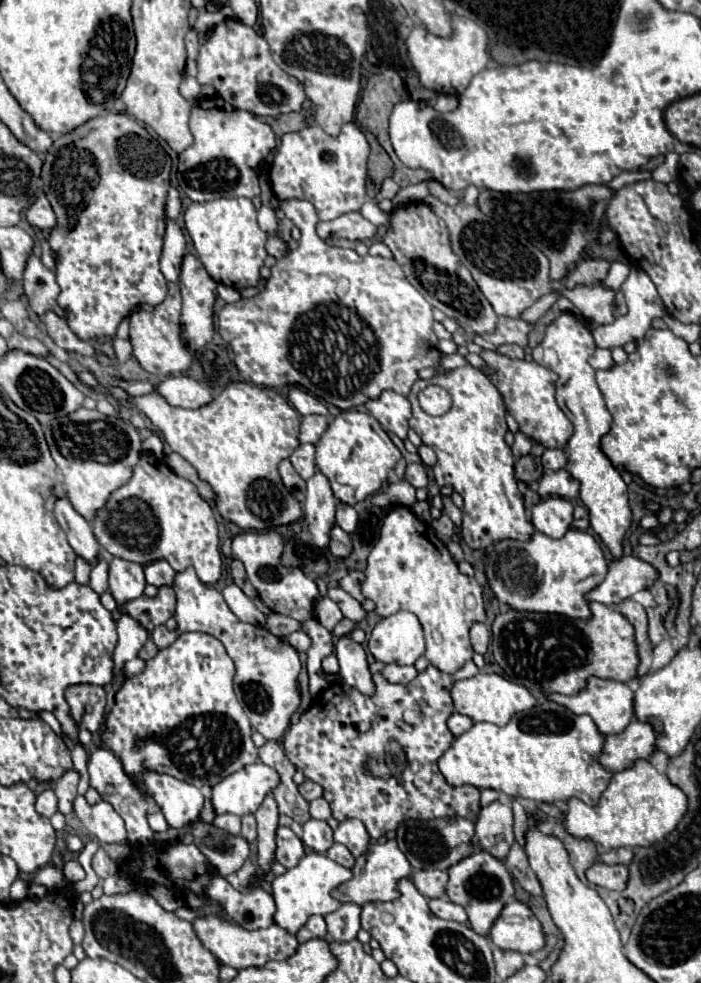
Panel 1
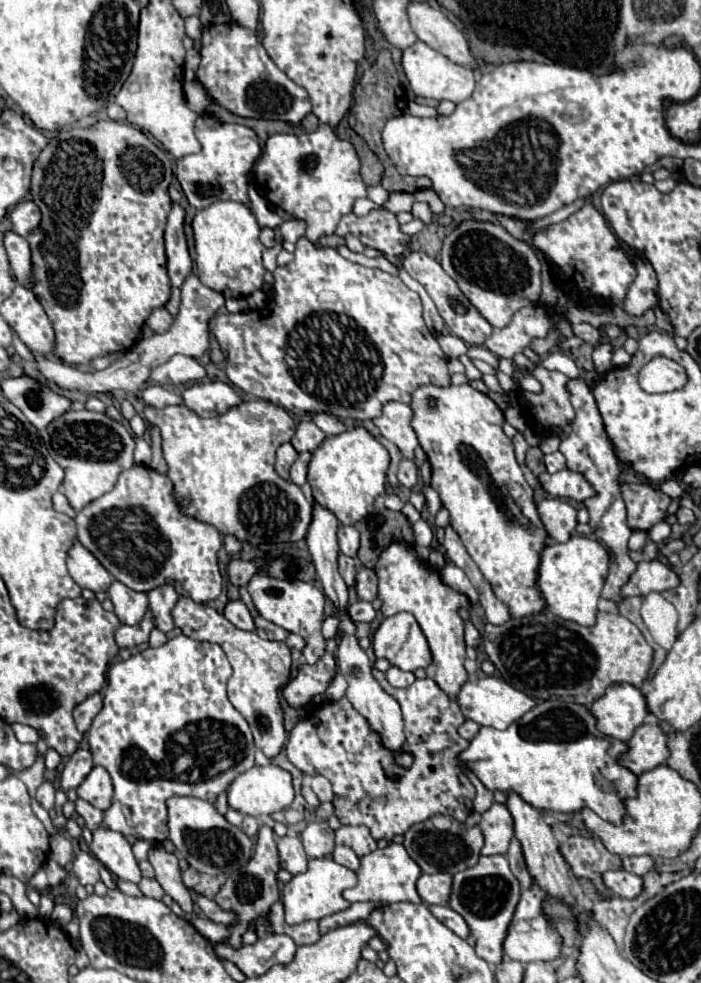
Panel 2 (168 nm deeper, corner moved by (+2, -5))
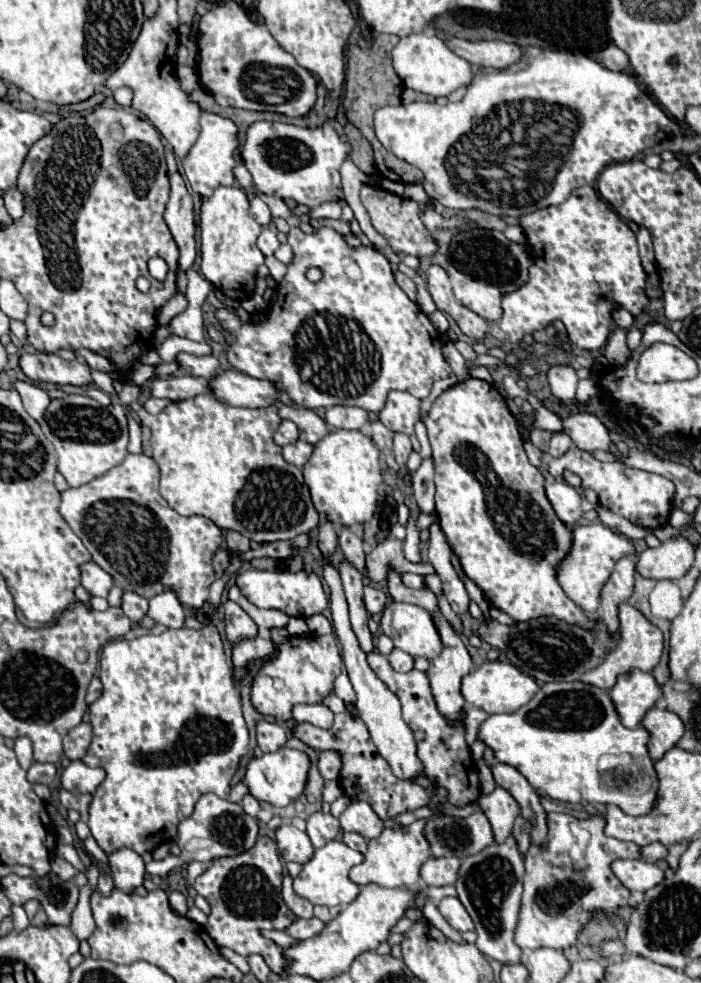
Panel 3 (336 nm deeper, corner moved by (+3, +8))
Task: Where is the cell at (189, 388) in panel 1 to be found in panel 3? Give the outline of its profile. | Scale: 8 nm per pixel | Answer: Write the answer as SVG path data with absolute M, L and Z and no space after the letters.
M239 370L219 372L209 386L221 402L243 408L267 408L277 404L281 396L281 390L271 380L251 378Z

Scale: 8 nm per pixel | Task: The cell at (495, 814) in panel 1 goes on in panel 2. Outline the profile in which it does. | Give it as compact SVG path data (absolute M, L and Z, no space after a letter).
M494 803L488 811L484 811L480 821L480 829L484 835L482 855L504 855L514 835L512 825L512 815L506 805Z

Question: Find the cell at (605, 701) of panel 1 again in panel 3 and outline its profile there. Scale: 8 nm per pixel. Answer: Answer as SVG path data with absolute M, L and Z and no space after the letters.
M633 670L633 674L619 676L617 684L611 688L611 698L621 716L623 726L637 728L649 708L663 696L661 686L651 672Z

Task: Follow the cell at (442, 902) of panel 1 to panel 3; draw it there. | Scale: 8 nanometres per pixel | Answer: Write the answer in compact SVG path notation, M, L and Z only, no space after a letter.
M443 898L439 902L439 912L443 914L443 918L459 932L467 932L473 930L473 920L467 914L465 906L461 904L459 898Z

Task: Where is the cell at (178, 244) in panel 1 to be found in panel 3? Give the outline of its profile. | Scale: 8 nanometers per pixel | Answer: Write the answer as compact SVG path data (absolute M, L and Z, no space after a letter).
M179 172L169 174L171 180L171 198L165 210L165 222L181 250L179 270L187 270L193 266L197 258L197 242L195 242L195 212L193 200L187 192L187 186Z

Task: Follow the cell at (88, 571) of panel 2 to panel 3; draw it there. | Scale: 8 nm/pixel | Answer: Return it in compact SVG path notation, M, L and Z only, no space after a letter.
M87 562L81 566L81 586L89 592L89 596L107 598L113 586L113 578L95 562Z

